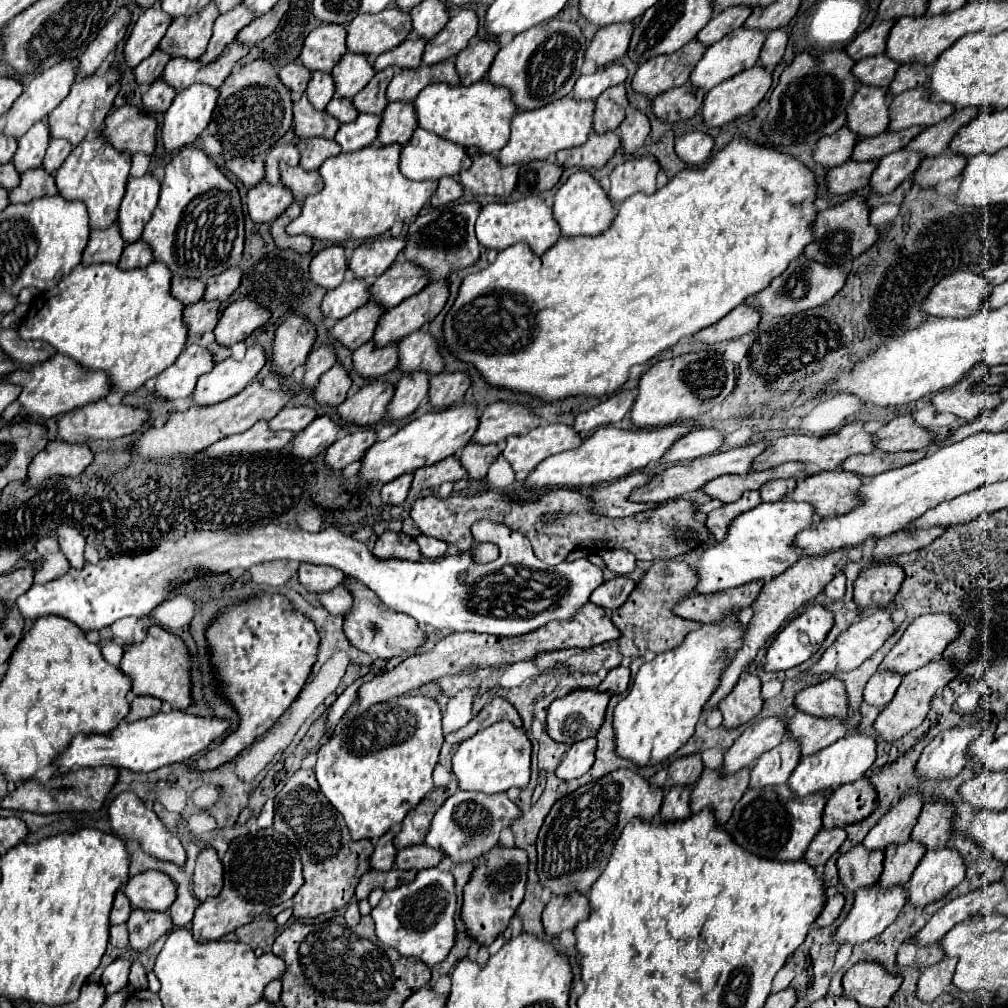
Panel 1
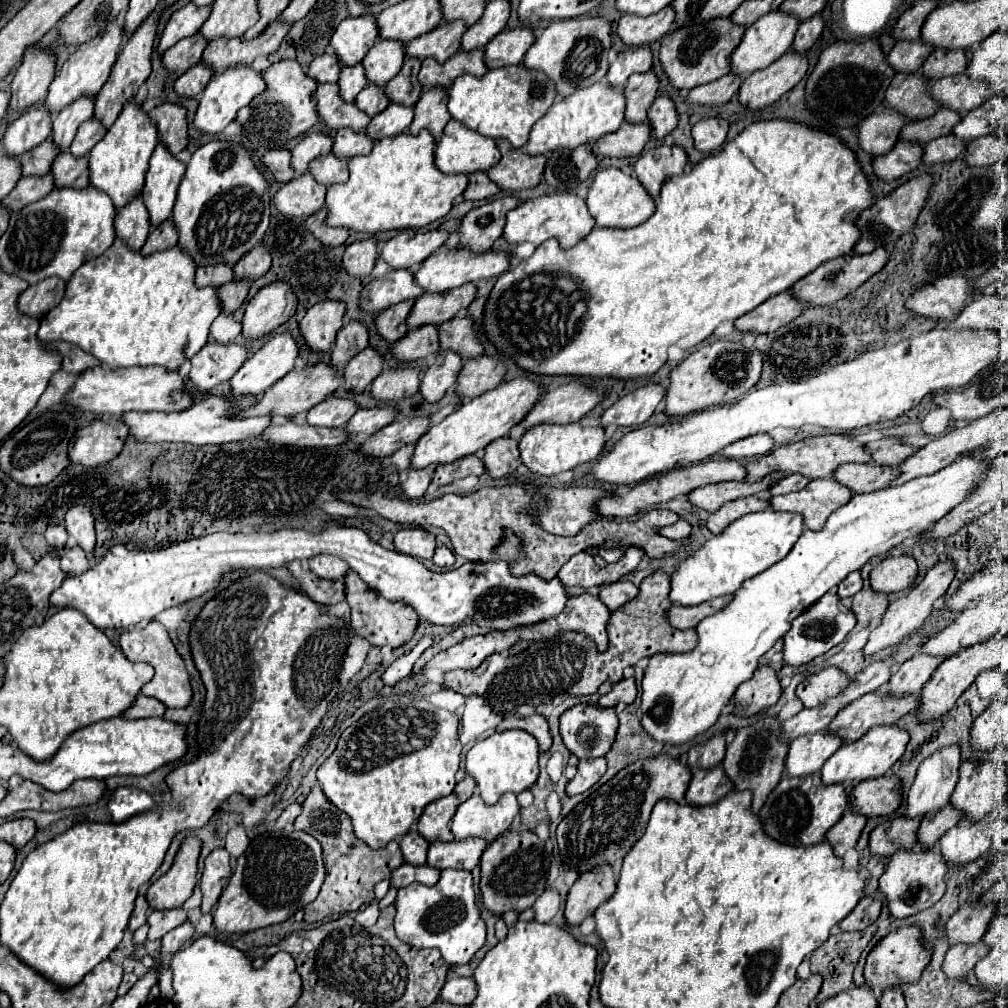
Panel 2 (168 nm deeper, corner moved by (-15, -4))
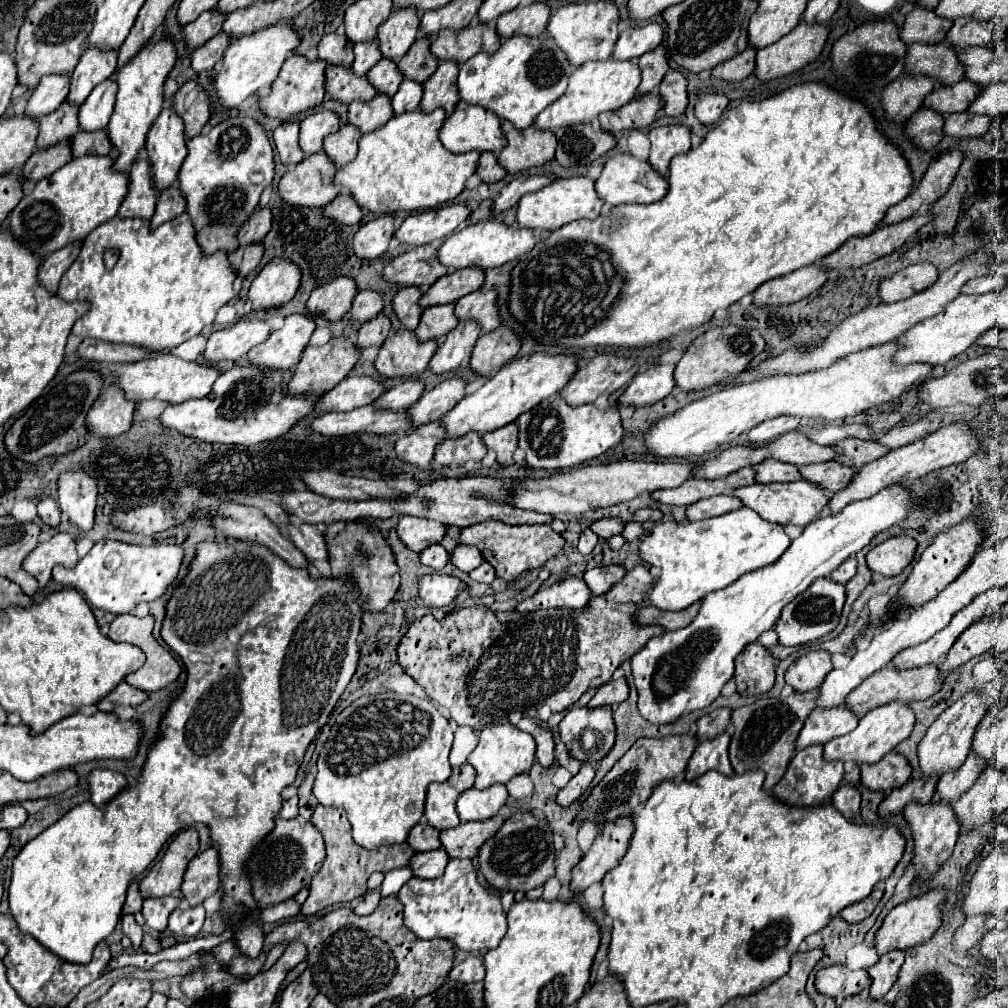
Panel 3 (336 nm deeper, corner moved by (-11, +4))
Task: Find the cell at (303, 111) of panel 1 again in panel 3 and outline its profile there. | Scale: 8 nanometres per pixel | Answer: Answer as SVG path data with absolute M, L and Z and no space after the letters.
M325 68L325 90L331 100L351 104L353 100L371 102L377 92L367 84L367 78L351 76L351 68Z

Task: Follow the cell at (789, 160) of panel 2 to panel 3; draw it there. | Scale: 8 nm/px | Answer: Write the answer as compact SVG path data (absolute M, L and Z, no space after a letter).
M817 82L793 86L773 98L761 102L743 102L727 114L727 120L717 124L705 140L689 150L685 156L675 156L669 166L669 188L665 198L653 204L623 204L613 206L597 220L577 220L553 230L543 242L539 242L527 256L515 264L511 270L511 290L507 308L509 314L531 334L537 344L559 346L559 348L645 348L667 340L681 330L703 326L711 320L717 308L729 308L745 294L755 292L763 282L791 274L803 266L815 264L827 254L835 252L845 240L853 236L867 236L875 230L877 222L883 218L883 212L903 200L911 192L911 172L907 162L901 158L901 152L891 146L875 126L875 118L869 110L857 102L839 96L833 88Z

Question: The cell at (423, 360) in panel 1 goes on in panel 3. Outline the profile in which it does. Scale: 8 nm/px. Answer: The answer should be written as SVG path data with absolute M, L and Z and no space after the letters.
M477 290L469 296L463 296L455 302L455 316L457 320L475 320L481 326L481 332L491 332L499 328L499 312L495 304L495 292L493 290Z

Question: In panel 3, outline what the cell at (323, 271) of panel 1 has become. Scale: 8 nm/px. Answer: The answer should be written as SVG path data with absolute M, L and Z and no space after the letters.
M379 216L367 224L363 224L353 238L353 252L363 260L379 258L393 238L393 216Z

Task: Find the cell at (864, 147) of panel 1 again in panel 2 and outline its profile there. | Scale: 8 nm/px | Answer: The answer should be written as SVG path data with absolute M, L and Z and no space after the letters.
M941 108L935 112L935 116L923 120L909 120L901 130L901 140L917 140L921 144L927 144L933 138L949 134L959 120L959 112L951 108Z

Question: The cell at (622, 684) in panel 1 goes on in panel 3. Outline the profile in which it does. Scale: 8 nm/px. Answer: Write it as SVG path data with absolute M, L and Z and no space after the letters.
M619 678L619 680L611 680L607 684L603 684L597 694L591 698L591 702L587 704L589 708L597 708L597 706L611 706L611 704L617 704L617 702L623 702L627 700L627 694L629 694L629 684L625 678Z

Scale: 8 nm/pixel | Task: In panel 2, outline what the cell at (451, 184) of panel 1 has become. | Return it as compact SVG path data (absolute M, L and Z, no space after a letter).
M475 172L469 174L469 186L463 192L465 200L483 200L499 194L499 186L489 180L487 172Z

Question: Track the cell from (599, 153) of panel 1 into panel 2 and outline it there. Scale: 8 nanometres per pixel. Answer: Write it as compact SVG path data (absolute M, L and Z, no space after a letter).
M623 122L619 130L603 136L603 140L593 142L593 152L599 158L605 156L637 156L641 154L643 146L651 138L651 124L641 122L641 124L631 124Z

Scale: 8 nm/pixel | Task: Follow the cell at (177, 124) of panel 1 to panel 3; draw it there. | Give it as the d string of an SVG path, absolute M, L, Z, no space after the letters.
M279 22L271 28L265 28L261 32L231 42L223 54L223 62L219 64L215 76L217 104L221 104L223 108L235 108L245 98L257 94L261 88L267 88L275 80L281 64L287 60L287 56L291 56L297 44L299 44L299 36L291 26L291 22Z

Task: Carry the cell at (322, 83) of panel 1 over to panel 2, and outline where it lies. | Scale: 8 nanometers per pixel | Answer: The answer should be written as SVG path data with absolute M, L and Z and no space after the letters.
M363 64L345 66L339 76L339 86L341 86L341 98L345 102L353 102L355 96L367 86L367 76L365 76Z

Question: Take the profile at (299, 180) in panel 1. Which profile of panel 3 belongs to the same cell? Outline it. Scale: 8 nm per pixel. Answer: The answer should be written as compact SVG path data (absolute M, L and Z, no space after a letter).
M341 126L339 132L327 136L323 140L323 152L329 156L329 160L341 168L345 164L349 164L355 156L357 156L357 142L359 142L361 134L355 126Z

